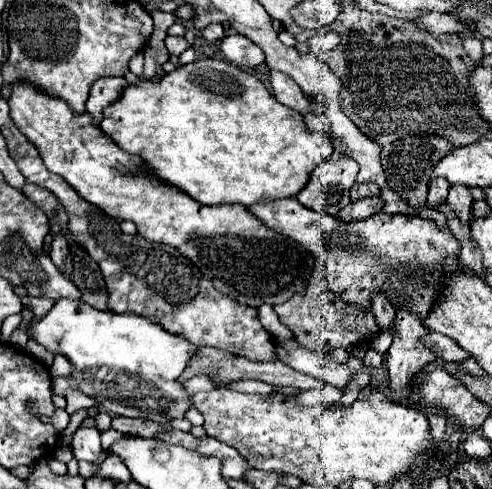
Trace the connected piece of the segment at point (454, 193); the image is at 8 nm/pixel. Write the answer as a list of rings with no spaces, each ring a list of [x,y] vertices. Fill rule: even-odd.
[[[452,184],[450,194],[448,194],[448,204],[454,208],[458,218],[462,222],[470,220],[470,204],[472,204],[472,194],[470,188],[464,184]]]

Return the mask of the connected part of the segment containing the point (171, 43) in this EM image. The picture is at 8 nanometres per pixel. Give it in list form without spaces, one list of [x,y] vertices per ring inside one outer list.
[[[166,36],[166,48],[170,54],[180,56],[188,48],[188,42],[184,38],[178,38],[178,36]]]

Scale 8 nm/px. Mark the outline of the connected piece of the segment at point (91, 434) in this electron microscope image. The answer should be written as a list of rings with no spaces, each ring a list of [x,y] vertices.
[[[82,424],[74,432],[74,438],[72,438],[72,454],[74,454],[74,458],[94,462],[100,452],[102,452],[100,432],[94,426],[84,426]]]

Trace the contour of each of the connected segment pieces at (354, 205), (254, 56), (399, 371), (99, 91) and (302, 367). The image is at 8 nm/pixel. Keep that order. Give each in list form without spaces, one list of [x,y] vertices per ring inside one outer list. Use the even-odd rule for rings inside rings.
[[[370,196],[370,198],[360,198],[350,202],[348,206],[344,206],[338,214],[340,220],[344,222],[354,222],[354,220],[364,220],[376,212],[380,212],[384,208],[384,202],[380,200],[380,196]]]
[[[230,34],[222,40],[220,50],[224,52],[226,60],[236,64],[236,66],[260,66],[264,64],[264,52],[248,38],[244,38],[242,34]]]
[[[396,312],[394,332],[398,334],[388,350],[388,374],[390,374],[390,392],[396,402],[410,402],[410,384],[412,378],[430,362],[436,360],[422,342],[420,336],[428,334],[428,328],[412,312]]]
[[[102,78],[92,84],[90,98],[86,102],[86,112],[92,116],[92,122],[96,128],[100,128],[100,122],[102,122],[102,110],[108,104],[116,102],[126,86],[128,86],[126,78]]]
[[[290,340],[276,344],[276,352],[278,352],[278,360],[282,360],[284,364],[292,366],[298,372],[312,374],[312,376],[324,380],[326,384],[336,386],[342,392],[348,388],[348,384],[354,376],[354,372],[348,366],[338,364],[328,356],[324,358],[316,352],[310,352],[308,348],[302,348],[300,344],[290,342]]]

